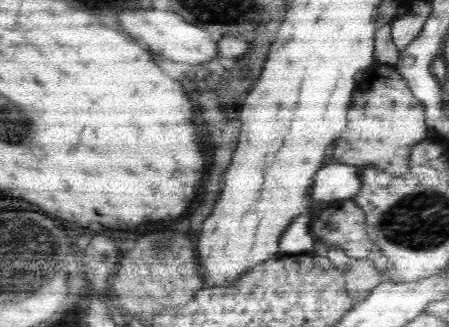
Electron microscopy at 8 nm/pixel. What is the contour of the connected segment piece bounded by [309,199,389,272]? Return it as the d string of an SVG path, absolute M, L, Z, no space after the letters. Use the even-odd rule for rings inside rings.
M338 199L323 202L327 205L319 211L311 210L311 222L309 231L316 241L326 244L328 248L339 248L353 260L368 259L374 262L376 268L383 272L388 266L388 258L380 252L380 247L368 236L366 226L366 215L364 209L356 205L352 199Z

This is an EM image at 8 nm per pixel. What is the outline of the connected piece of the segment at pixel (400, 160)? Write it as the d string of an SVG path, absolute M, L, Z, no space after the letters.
M378 63L365 71L352 96L347 119L344 134L329 149L329 159L360 168L384 169L394 176L408 172L412 147L429 137L424 105L412 95L396 66L389 64Z

